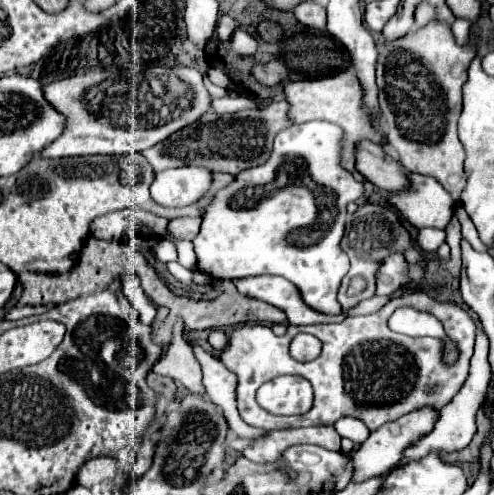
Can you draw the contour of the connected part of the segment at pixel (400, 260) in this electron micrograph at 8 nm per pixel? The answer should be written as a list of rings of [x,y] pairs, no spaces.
[[[390,255],[386,263],[382,263],[378,271],[378,289],[376,295],[394,295],[400,289],[406,289],[412,285],[412,279],[408,277],[408,261],[404,255]]]

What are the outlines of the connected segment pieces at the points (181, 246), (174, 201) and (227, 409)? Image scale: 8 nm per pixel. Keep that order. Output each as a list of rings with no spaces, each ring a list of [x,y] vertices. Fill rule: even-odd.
[[[180,241],[180,243],[176,243],[176,247],[178,247],[178,263],[182,267],[190,269],[196,263],[196,255],[194,255],[192,243],[190,241]]]
[[[180,167],[156,173],[150,185],[152,199],[162,207],[186,207],[196,203],[212,183],[212,171],[206,167]]]
[[[191,344],[191,347],[194,353],[196,353],[200,365],[202,365],[204,387],[206,387],[208,399],[224,411],[228,429],[230,429],[234,435],[248,439],[257,439],[266,435],[268,431],[246,425],[246,423],[242,421],[242,417],[238,415],[236,375],[232,373],[232,371],[226,371],[226,367],[222,367],[222,361],[218,361],[218,357],[208,355],[204,349],[200,349],[199,345]]]

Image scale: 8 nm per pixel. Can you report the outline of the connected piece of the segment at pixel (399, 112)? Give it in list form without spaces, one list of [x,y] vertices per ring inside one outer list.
[[[434,19],[404,37],[384,43],[376,65],[378,99],[390,147],[398,153],[400,163],[410,173],[438,179],[454,200],[466,185],[464,147],[458,139],[456,123],[462,111],[466,71],[476,53],[478,47],[472,41],[458,45],[450,25]]]

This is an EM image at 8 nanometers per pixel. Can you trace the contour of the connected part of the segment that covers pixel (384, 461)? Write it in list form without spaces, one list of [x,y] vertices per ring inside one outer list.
[[[412,411],[410,415],[404,415],[402,419],[396,419],[394,423],[386,423],[378,431],[370,433],[370,437],[352,455],[354,479],[364,479],[370,475],[384,475],[390,469],[394,469],[398,459],[402,459],[402,451],[410,443],[414,443],[414,439],[418,439],[418,435],[424,435],[426,431],[430,431],[430,427],[434,423],[434,415],[438,415],[438,411]]]

